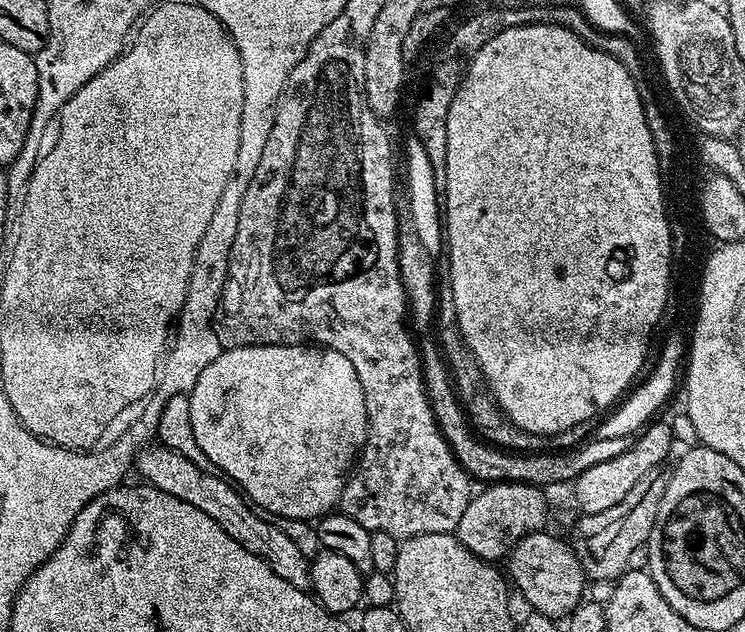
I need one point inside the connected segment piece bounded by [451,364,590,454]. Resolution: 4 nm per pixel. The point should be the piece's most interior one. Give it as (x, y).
(489, 423)

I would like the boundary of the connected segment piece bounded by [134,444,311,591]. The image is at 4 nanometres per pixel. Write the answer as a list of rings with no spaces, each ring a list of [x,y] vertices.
[[[161,444],[146,446],[137,451],[134,458],[135,471],[151,487],[171,494],[184,502],[195,506],[202,513],[214,518],[222,526],[230,538],[234,538],[240,546],[249,550],[250,554],[262,558],[278,578],[285,579],[292,586],[307,591],[311,587],[309,570],[311,563],[309,557],[302,554],[302,550],[282,531],[280,526],[251,506],[251,503],[239,492],[239,489],[219,473],[194,465],[185,455],[170,450]]]

